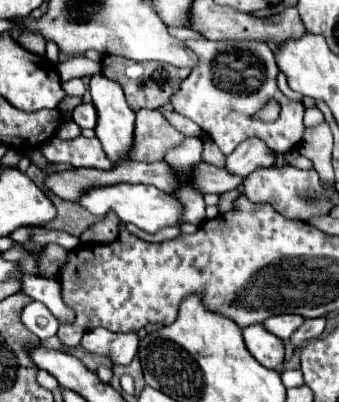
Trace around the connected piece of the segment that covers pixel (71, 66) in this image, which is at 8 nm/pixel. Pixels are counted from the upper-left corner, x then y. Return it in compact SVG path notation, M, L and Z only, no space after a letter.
M70 57L62 63L58 63L58 73L62 81L70 81L74 77L82 79L82 77L92 77L96 73L100 73L100 63L98 61L90 61L86 57Z

